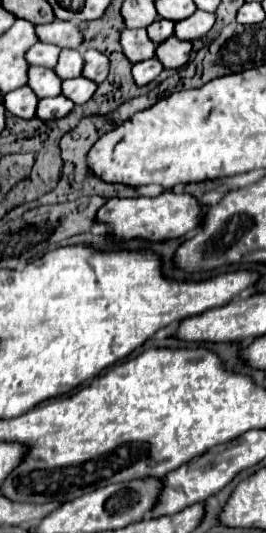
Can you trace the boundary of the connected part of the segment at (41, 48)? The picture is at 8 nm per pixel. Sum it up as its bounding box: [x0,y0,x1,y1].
[27,43,61,67]

